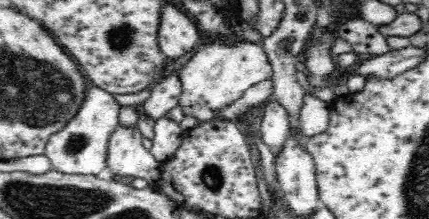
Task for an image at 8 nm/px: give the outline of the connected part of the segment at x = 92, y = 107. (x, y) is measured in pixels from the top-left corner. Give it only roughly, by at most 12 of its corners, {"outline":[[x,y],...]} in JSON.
{"outline":[[88,89],[74,119],[52,134],[44,155],[64,175],[108,167],[120,103]]}

